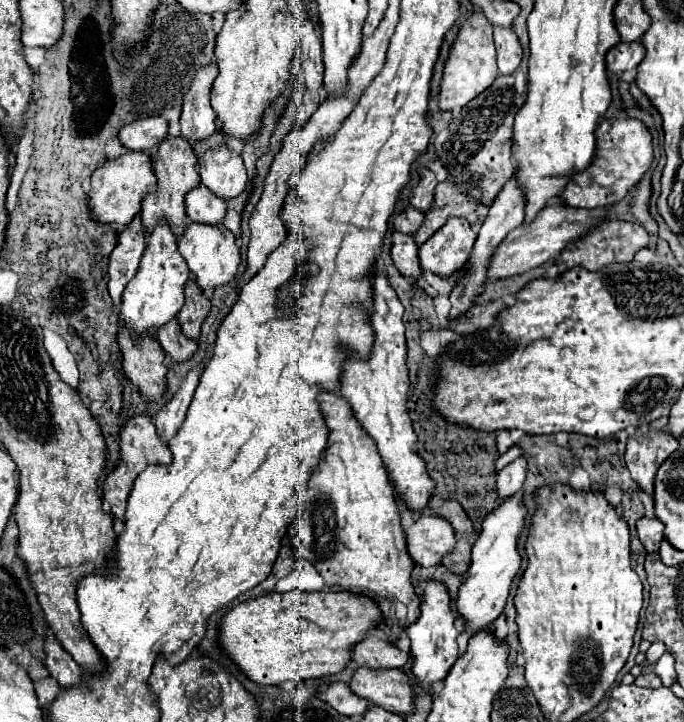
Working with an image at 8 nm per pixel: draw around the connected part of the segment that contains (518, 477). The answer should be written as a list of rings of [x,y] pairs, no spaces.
[[[519,457],[513,463],[509,463],[507,467],[501,469],[501,473],[497,475],[497,491],[501,497],[511,497],[517,491],[521,491],[523,483],[527,479],[527,459]]]

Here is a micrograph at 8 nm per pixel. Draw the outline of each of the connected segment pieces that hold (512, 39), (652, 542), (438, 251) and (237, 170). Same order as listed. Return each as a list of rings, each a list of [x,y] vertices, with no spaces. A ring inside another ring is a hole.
[[[495,27],[495,47],[497,47],[497,65],[501,75],[511,75],[523,59],[523,47],[519,43],[519,37],[515,35],[513,29]]]
[[[641,517],[637,521],[637,533],[639,533],[639,539],[641,539],[647,553],[657,553],[659,551],[659,543],[665,537],[663,529],[665,527],[663,527],[663,523],[659,519]]]
[[[451,217],[419,247],[421,269],[439,277],[451,277],[465,267],[475,239],[477,235],[465,217]]]
[[[225,143],[207,151],[199,163],[199,173],[201,183],[225,201],[239,197],[247,187],[247,173],[239,143],[235,147]]]

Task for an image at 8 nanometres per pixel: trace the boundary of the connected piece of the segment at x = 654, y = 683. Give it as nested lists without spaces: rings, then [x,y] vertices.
[[[645,673],[645,675],[639,675],[635,679],[635,685],[639,687],[651,687],[651,689],[657,689],[661,685],[661,679],[655,675],[655,673]]]

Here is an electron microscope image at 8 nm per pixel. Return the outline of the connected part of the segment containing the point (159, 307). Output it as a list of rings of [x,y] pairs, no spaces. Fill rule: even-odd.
[[[159,223],[159,227],[155,227],[155,231],[149,237],[149,245],[143,253],[135,279],[125,287],[121,303],[121,325],[129,329],[129,333],[135,337],[151,335],[153,339],[157,339],[157,329],[161,329],[179,315],[185,303],[183,287],[187,281],[189,267],[177,251],[177,239],[165,223]]]

